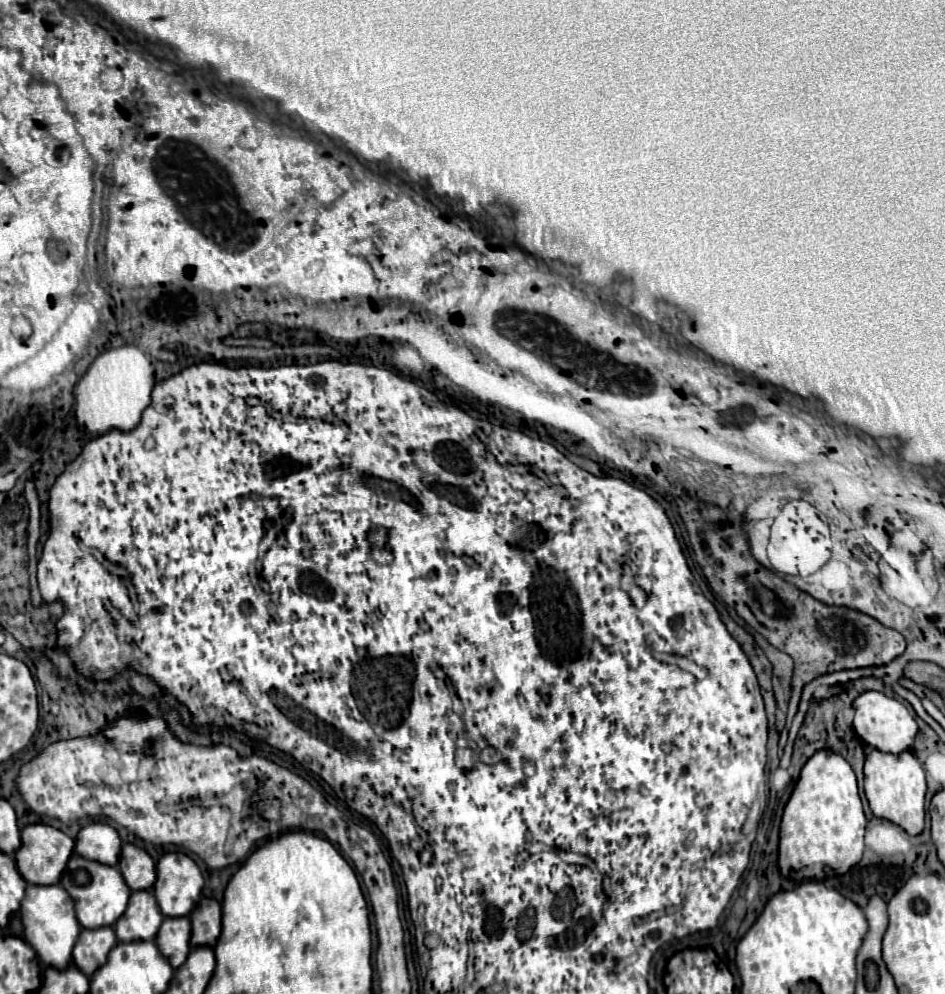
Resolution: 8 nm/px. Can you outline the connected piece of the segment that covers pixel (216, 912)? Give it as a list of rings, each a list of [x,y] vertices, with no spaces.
[[[201,898],[191,912],[191,946],[215,946],[221,932],[221,906],[213,898]]]

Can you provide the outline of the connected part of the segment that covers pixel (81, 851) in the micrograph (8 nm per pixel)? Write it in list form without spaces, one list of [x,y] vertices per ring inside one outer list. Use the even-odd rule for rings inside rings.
[[[93,822],[79,830],[77,842],[75,842],[75,852],[89,860],[115,866],[119,862],[121,840],[119,840],[119,834],[115,832],[115,828],[111,828],[109,824]]]

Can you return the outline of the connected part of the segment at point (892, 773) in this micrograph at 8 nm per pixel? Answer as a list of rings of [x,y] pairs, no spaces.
[[[871,750],[865,758],[865,796],[871,812],[877,818],[885,818],[901,826],[907,834],[915,836],[925,824],[925,772],[921,762],[911,750],[891,754],[881,750]]]

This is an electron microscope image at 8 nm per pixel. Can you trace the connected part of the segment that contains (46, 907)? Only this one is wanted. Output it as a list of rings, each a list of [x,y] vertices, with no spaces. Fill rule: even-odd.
[[[27,884],[19,912],[21,912],[21,920],[23,920],[25,940],[33,946],[33,950],[37,952],[41,962],[47,966],[53,966],[57,970],[63,970],[71,962],[71,952],[73,952],[75,940],[81,932],[81,924],[75,916],[73,900],[65,892],[65,888],[61,888],[59,884],[51,884],[51,886]]]

